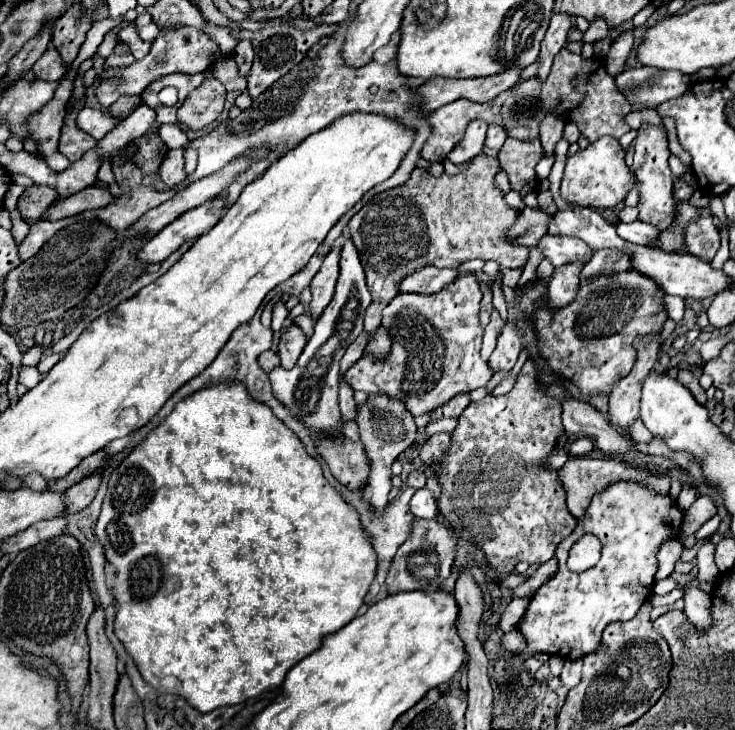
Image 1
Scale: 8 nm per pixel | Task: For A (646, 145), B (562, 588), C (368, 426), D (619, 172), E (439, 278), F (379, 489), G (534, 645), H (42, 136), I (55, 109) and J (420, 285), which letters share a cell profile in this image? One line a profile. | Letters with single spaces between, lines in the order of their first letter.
A
B G
C F
D
E J
H I

